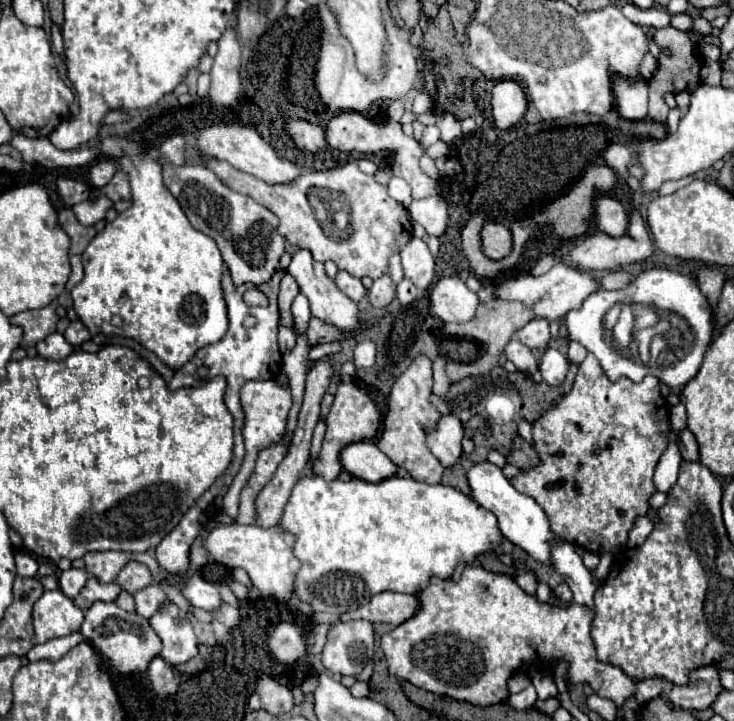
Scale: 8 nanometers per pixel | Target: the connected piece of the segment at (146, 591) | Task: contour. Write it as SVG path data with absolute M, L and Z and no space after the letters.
M156 583L144 587L142 591L136 591L132 597L136 601L136 613L142 615L142 617L146 617L146 619L152 617L158 611L158 607L166 601L164 591Z

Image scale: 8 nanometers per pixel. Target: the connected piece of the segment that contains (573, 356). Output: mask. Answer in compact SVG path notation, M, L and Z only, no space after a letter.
M572 341L570 343L570 351L568 351L568 359L572 361L572 363L582 363L584 361L584 357L588 355L588 351L580 345L580 343L576 343L576 341Z

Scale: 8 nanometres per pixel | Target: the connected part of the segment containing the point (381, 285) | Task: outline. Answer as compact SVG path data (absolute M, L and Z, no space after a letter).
M382 275L374 281L374 285L368 291L368 301L372 307L388 307L396 297L396 285L390 279L390 275Z

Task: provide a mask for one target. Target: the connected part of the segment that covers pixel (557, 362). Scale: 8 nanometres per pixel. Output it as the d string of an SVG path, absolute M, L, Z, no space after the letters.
M546 349L542 361L540 361L540 373L542 373L542 381L546 385L556 387L558 383L562 383L562 379L566 377L570 367L570 361L558 351L558 349Z

